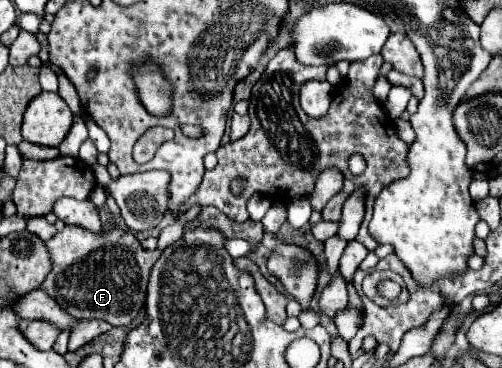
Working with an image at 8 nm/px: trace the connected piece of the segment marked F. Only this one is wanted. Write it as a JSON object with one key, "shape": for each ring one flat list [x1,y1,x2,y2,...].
{"shape":[[65,226,45,242,53,268,41,288,65,308,73,318,101,318,113,326,129,326,145,306,147,280,161,250,147,252,133,232,119,228,93,234,85,228]]}

